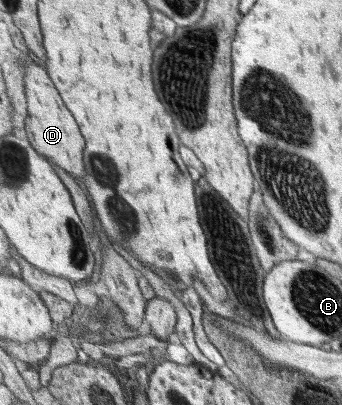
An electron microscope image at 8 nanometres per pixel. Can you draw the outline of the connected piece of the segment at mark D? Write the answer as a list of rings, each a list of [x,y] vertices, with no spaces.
[[[30,62],[30,66],[26,66],[26,74],[29,117],[26,119],[26,130],[22,130],[22,134],[30,136],[29,142],[32,147],[40,155],[45,156],[50,163],[68,170],[70,174],[74,174],[74,178],[86,180],[86,164],[84,164],[86,140],[84,140],[85,136],[81,132],[77,118],[67,104],[64,104],[60,91],[56,90],[52,77],[44,70],[44,66]]]

